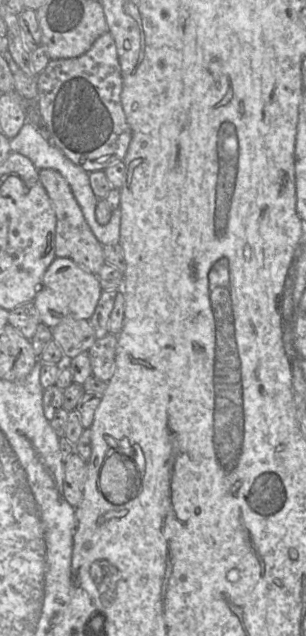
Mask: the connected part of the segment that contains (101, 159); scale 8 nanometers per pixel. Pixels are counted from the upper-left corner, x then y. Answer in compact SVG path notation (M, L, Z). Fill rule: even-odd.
M109 31L100 36L85 54L77 58L50 60L37 76L36 83L36 115L40 116L48 140L70 161L88 173L104 170L115 162L123 161L131 142L132 131L121 103L122 72L116 44Z

